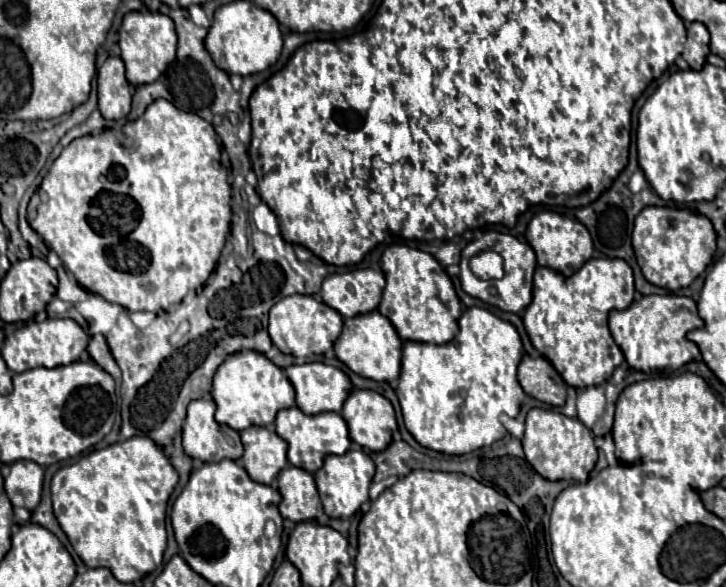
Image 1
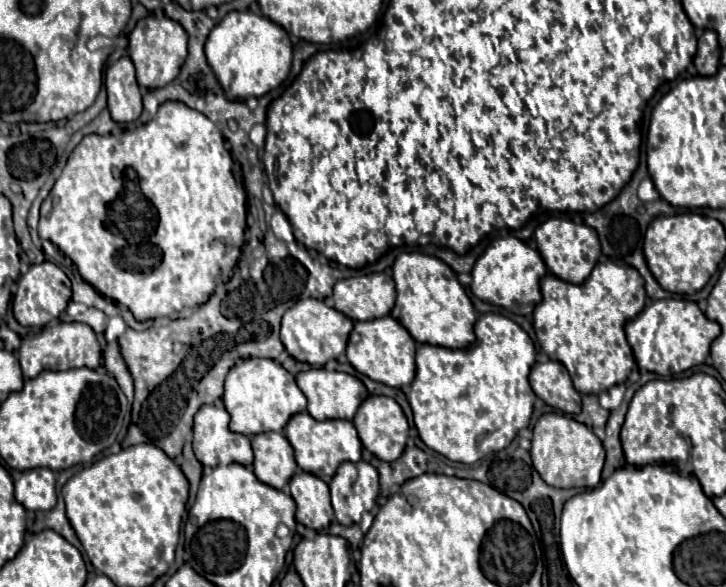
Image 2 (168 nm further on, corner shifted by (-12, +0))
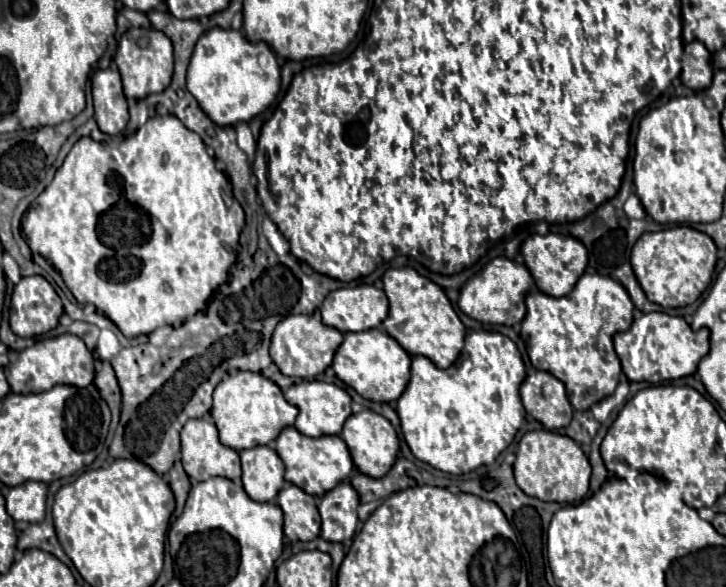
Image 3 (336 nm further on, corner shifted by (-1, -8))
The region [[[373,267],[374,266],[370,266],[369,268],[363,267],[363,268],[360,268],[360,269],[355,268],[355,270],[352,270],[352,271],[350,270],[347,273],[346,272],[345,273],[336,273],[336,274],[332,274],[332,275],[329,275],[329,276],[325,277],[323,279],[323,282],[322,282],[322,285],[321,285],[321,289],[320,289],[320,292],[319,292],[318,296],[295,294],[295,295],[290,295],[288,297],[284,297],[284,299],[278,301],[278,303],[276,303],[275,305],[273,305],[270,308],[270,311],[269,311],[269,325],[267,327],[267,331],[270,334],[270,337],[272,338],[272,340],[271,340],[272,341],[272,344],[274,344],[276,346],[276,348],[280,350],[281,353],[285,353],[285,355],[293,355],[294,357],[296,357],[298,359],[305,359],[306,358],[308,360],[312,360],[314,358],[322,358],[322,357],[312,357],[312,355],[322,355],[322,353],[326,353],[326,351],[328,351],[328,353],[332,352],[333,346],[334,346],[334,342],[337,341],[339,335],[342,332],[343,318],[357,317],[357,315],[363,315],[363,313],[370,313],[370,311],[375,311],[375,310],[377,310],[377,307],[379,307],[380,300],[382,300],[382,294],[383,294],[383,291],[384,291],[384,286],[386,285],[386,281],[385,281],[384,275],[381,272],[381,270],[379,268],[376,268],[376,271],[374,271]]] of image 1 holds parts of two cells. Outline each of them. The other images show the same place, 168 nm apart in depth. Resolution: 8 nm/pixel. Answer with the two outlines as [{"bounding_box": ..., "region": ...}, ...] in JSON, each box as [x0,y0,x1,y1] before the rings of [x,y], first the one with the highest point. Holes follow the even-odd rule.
[{"bounding_box":[318,268,386,318],"region":[[[355,268],[323,279],[318,297],[343,318],[357,317],[377,310],[386,281],[379,268]]]},{"bounding_box":[267,295,343,360],"region":[[[290,295],[284,297],[284,299],[278,301],[275,305],[270,308],[269,311],[269,325],[267,331],[272,338],[272,344],[280,350],[281,353],[285,355],[293,355],[298,359],[308,359],[312,360],[314,358],[322,357],[312,357],[312,355],[322,355],[322,353],[332,352],[334,342],[337,341],[339,335],[343,328],[343,316],[328,307],[326,303],[323,303],[318,296],[311,295]]]}]

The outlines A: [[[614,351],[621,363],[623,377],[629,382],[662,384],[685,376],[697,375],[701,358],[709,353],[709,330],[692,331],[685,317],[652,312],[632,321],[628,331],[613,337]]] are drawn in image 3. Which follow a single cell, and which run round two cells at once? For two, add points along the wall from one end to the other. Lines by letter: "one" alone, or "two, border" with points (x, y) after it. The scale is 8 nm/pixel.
A: one

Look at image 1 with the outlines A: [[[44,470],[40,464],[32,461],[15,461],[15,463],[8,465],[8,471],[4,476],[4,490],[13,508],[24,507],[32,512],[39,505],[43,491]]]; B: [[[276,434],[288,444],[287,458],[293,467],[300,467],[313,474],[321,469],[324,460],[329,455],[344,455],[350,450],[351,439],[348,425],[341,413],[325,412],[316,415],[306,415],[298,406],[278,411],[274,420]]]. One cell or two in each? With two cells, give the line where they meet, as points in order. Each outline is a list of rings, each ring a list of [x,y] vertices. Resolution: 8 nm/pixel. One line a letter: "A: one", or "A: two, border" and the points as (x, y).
A: one
B: one

